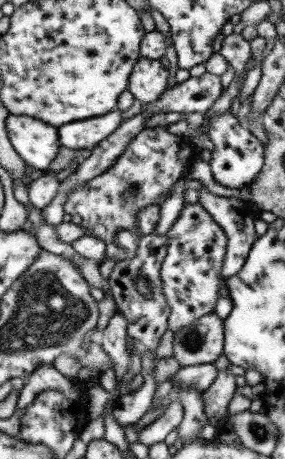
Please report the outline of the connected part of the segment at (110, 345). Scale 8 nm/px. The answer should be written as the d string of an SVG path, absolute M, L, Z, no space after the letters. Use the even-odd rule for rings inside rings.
M115 310L112 316L110 316L106 327L97 337L102 350L106 352L113 362L112 368L116 383L122 380L128 369L128 362L130 361L130 356L128 356L125 346L126 328L127 322L124 315L120 311Z

